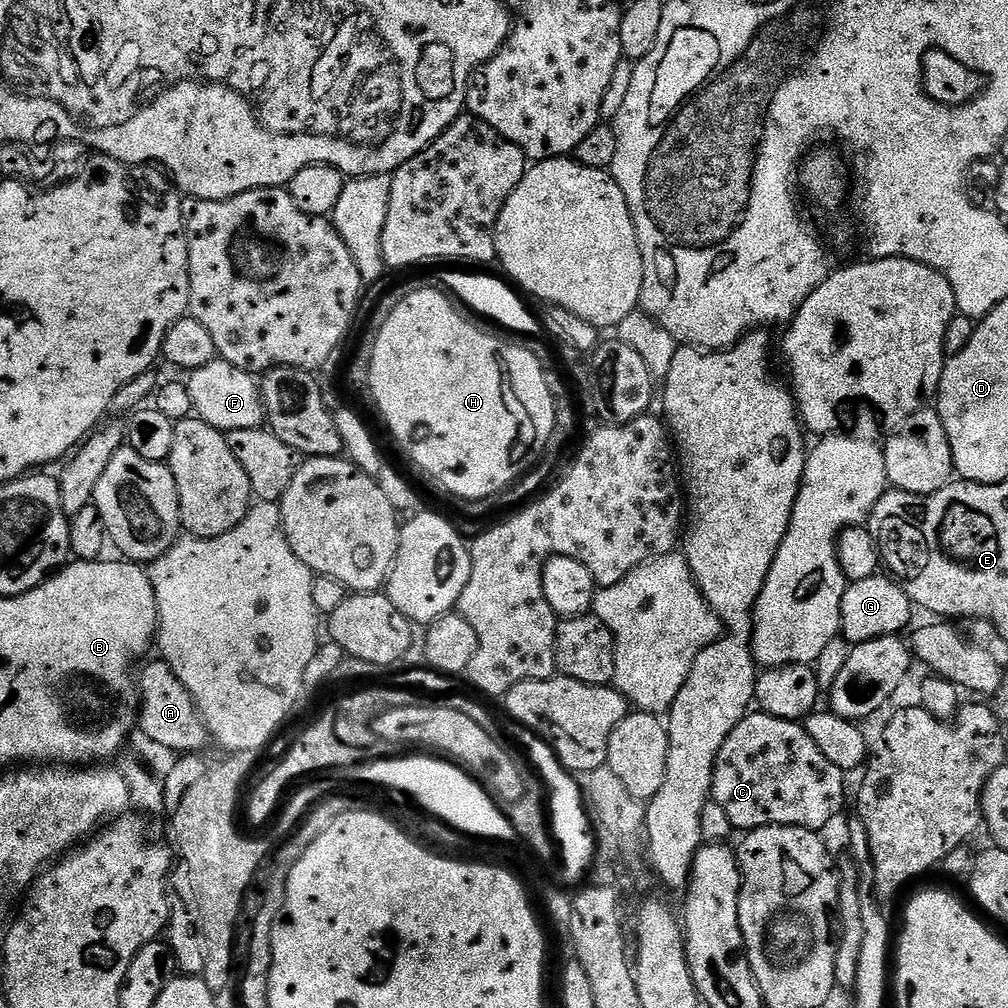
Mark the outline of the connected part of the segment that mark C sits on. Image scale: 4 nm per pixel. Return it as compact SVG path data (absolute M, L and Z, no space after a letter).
M752 710L738 726L734 726L734 730L730 730L726 742L722 742L722 750L718 750L711 799L726 810L733 829L744 828L745 833L770 826L821 830L844 808L844 780L845 772L818 750L803 723Z

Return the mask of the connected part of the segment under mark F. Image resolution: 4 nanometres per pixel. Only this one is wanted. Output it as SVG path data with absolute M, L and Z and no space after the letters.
M217 358L206 366L191 369L189 376L192 377L187 377L186 383L193 413L219 432L227 434L234 430L258 428L265 423L264 399L253 373L233 368L230 362Z

